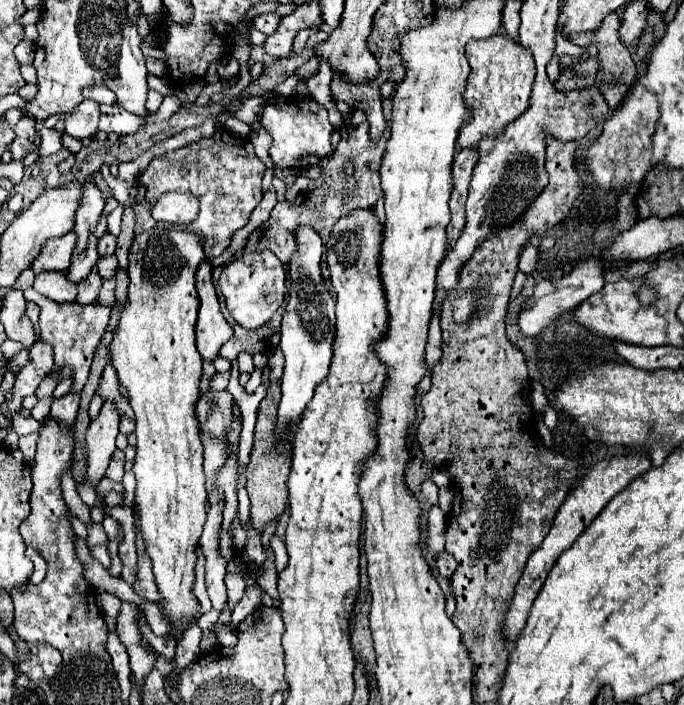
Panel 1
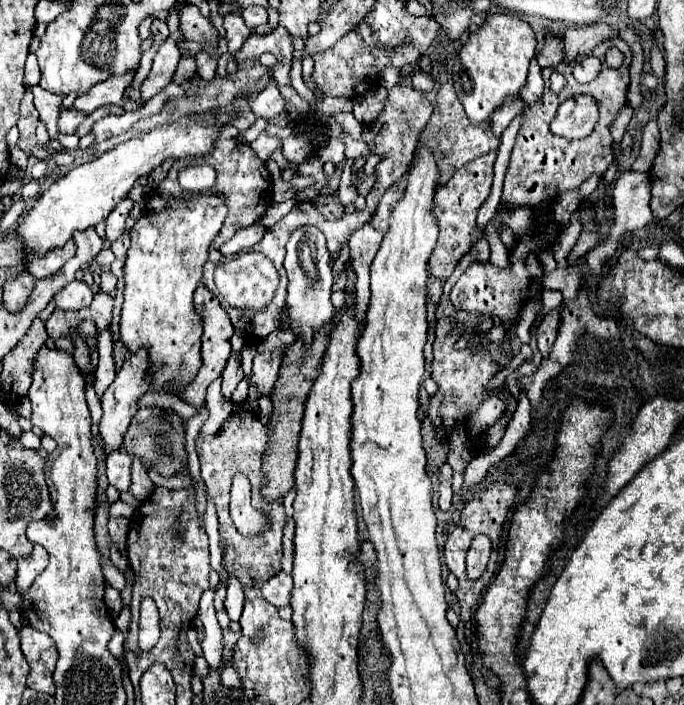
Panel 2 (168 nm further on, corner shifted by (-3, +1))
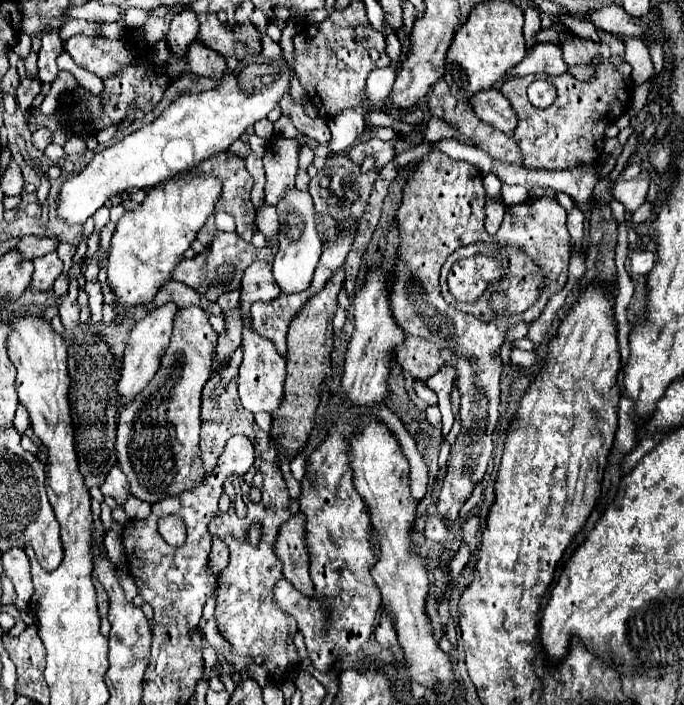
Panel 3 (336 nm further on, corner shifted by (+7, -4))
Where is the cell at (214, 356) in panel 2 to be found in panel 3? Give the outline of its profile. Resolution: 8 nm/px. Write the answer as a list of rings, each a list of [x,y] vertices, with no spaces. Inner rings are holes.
[[[199,307],[177,313],[171,345],[149,385],[121,411],[117,425],[117,461],[131,483],[131,495],[147,503],[181,495],[199,487],[205,477],[199,453],[201,389],[211,375],[217,333]]]

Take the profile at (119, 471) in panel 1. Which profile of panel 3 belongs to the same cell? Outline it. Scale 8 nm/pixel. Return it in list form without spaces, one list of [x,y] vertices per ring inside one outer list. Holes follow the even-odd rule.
[[[117,465],[109,471],[105,483],[101,485],[101,493],[107,497],[113,497],[117,505],[125,505],[125,501],[129,499],[129,481]]]

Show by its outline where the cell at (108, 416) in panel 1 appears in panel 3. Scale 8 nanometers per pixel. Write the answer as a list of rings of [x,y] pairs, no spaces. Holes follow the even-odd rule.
[[[165,303],[153,311],[149,311],[147,315],[143,315],[129,337],[129,343],[125,347],[125,357],[123,357],[123,367],[121,367],[121,379],[117,383],[117,393],[119,393],[119,411],[133,401],[133,397],[137,393],[141,393],[145,389],[145,385],[153,379],[153,375],[157,373],[159,361],[165,355],[167,347],[169,347],[169,337],[171,337],[171,329],[173,329],[173,319],[177,315],[179,307],[175,303]]]

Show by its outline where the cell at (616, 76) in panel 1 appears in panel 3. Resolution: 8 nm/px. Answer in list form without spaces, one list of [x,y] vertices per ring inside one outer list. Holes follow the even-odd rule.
[[[541,43],[527,51],[525,59],[515,65],[507,77],[525,77],[525,75],[561,75],[565,73],[565,61],[561,59],[561,51],[553,43]]]

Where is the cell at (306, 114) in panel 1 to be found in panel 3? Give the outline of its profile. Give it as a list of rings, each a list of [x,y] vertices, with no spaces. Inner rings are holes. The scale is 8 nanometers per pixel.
[[[275,137],[267,145],[267,155],[263,155],[267,185],[265,185],[265,205],[277,205],[281,195],[295,185],[295,175],[299,169],[299,143],[285,137]]]

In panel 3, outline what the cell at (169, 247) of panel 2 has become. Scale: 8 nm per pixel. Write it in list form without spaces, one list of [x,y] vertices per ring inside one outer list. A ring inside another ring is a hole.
[[[187,173],[185,177],[167,179],[159,185],[149,187],[143,203],[119,219],[115,235],[111,239],[111,255],[107,259],[107,275],[109,275],[111,289],[117,297],[117,307],[125,309],[125,315],[119,315],[121,319],[129,317],[131,307],[143,309],[145,305],[149,305],[153,301],[153,297],[157,295],[157,291],[161,289],[161,285],[167,279],[171,279],[171,271],[183,259],[183,253],[189,249],[189,243],[195,239],[201,225],[205,225],[207,217],[213,213],[219,193],[221,193],[221,179],[217,179],[213,175],[203,175],[203,173],[201,175]]]

